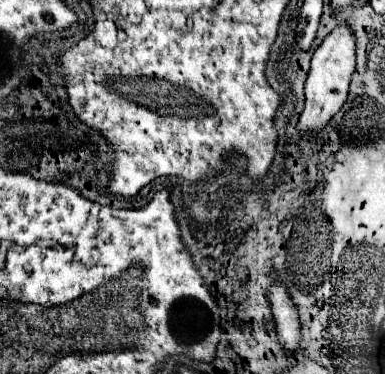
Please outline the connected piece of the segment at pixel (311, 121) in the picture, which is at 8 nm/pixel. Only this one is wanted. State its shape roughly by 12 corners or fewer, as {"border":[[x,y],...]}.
{"border":[[335,29],[313,53],[299,135],[315,135],[347,101],[355,39]]}

